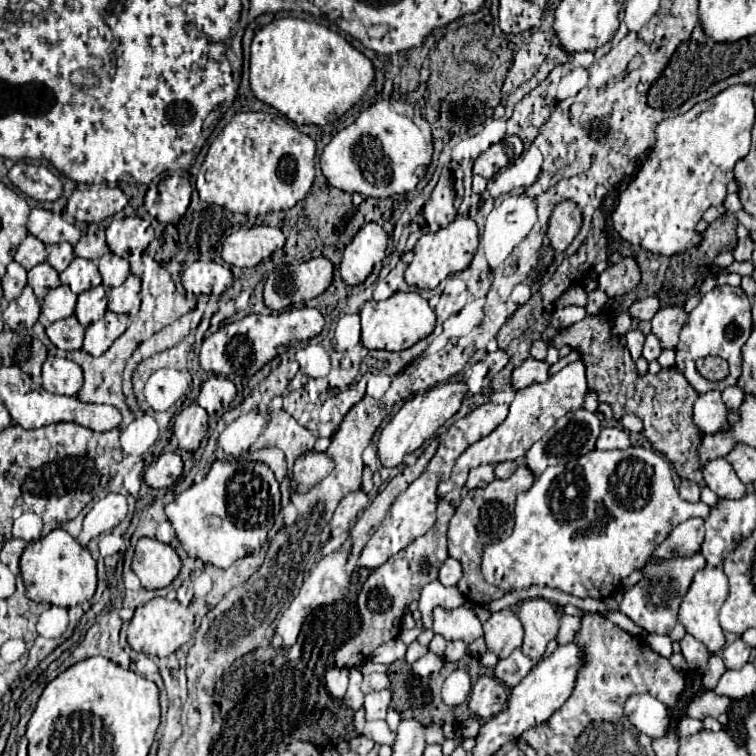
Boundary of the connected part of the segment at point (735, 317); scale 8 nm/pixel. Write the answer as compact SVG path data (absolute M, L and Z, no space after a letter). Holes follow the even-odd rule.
M729 285L715 287L701 297L699 305L689 313L689 319L679 333L679 343L675 347L677 369L685 373L685 377L698 394L713 389L722 392L725 387L737 385L737 379L741 377L741 361L743 361L741 347L749 339L749 333L751 333L751 299L743 293L741 287L729 287ZM709 355L721 357L729 363L729 375L717 383L707 381L696 369L697 359Z

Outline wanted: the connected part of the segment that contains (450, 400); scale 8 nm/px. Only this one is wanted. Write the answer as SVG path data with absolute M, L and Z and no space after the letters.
M451 381L451 383L443 383L437 385L433 389L429 389L423 395L415 395L411 399L405 401L405 405L397 411L397 415L389 421L389 425L381 431L381 437L377 441L379 447L379 461L383 467L397 467L403 463L403 457L407 453L417 451L429 437L435 435L435 431L447 421L451 419L465 397L469 397L469 385L465 381Z

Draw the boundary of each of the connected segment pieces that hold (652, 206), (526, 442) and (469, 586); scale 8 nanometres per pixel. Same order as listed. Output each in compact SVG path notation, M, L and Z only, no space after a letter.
M733 85L717 97L697 103L687 113L661 121L655 131L655 149L619 195L611 215L615 231L625 241L659 255L687 251L699 239L695 225L711 205L723 203L735 163L747 157L753 121L755 105L751 85Z
M581 359L569 363L565 369L561 369L559 373L549 377L549 381L545 381L545 383L537 383L537 385L519 389L515 399L509 405L507 419L493 433L489 433L481 441L469 445L459 455L451 477L439 485L437 495L443 497L445 493L449 493L453 489L461 489L465 485L465 479L467 479L467 473L471 467L479 467L479 465L487 465L487 463L495 465L495 463L501 463L507 459L513 459L513 461L525 459L529 447L535 441L539 441L555 425L557 419L561 419L569 411L577 411L583 407L585 393L587 393L587 381L585 381L585 365Z
M521 463L509 479L505 479L505 481L495 479L483 489L471 489L467 493L467 497L455 509L455 515L451 517L447 530L448 554L453 559L457 559L463 567L463 577L459 579L457 587L475 605L487 605L491 599L499 599L505 595L505 591L501 587L489 585L483 579L483 575L481 575L481 553L483 553L485 545L497 541L499 537L507 537L513 533L515 497L517 497L517 493L529 489L533 485L533 481L535 481L535 475L529 471L529 467L525 463Z

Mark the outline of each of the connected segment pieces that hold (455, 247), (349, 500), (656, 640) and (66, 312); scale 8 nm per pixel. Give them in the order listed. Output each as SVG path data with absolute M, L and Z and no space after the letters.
M467 215L457 217L447 227L439 229L437 233L427 233L417 241L417 245L413 249L415 257L405 271L405 281L409 285L419 287L419 289L435 289L445 277L459 273L459 271L465 271L471 265L471 261L477 253L477 243L479 243L477 223Z
M357 489L357 491L353 491L353 493L349 493L347 497L341 499L339 507L333 513L333 519L329 521L331 539L329 539L327 547L339 549L339 547L343 547L347 543L349 529L353 527L357 517L363 513L367 503L369 503L369 497L367 497L367 493L363 489Z
M649 635L649 637L647 637L647 643L649 643L659 655L665 655L665 657L671 655L671 639L665 637L665 635Z
M61 285L57 289L51 289L43 301L43 307L41 307L41 313L53 323L53 321L59 321L59 319L65 319L65 317L71 317L73 311L75 311L75 301L77 301L77 295L67 287L67 285Z

